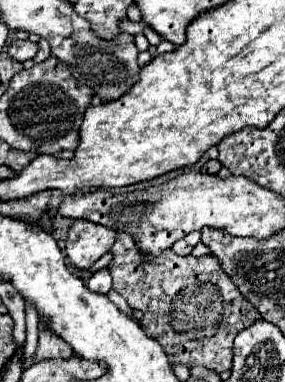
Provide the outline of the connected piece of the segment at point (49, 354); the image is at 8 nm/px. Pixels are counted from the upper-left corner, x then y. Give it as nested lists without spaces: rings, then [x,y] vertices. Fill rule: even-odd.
[[[38,324],[38,328],[40,328],[40,342],[34,354],[34,362],[42,362],[50,358],[70,358],[74,354],[72,348],[66,342],[62,342],[62,338],[54,336],[54,332],[42,328],[42,324]]]

